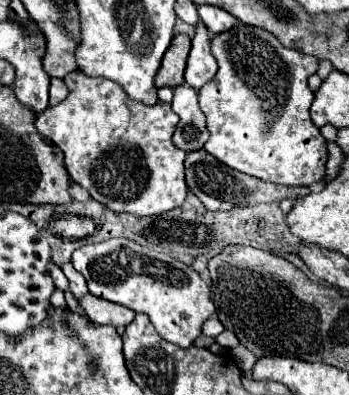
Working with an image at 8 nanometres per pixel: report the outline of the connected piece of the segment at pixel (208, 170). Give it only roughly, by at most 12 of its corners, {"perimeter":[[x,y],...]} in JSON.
{"perimeter":[[203,148],[187,154],[189,190],[207,210],[303,198],[231,170]]}

